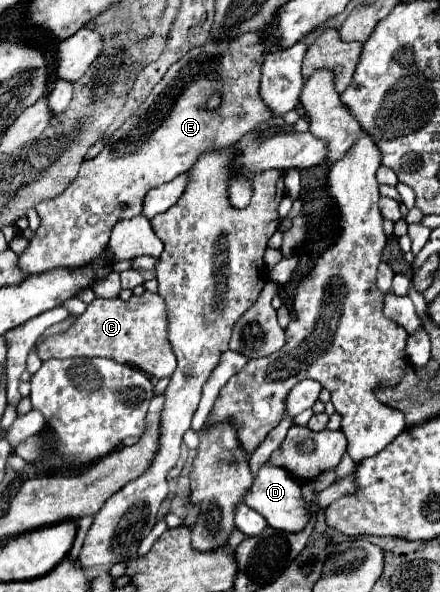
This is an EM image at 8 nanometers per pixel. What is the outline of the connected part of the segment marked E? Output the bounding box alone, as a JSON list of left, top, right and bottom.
[19,33,273,273]

